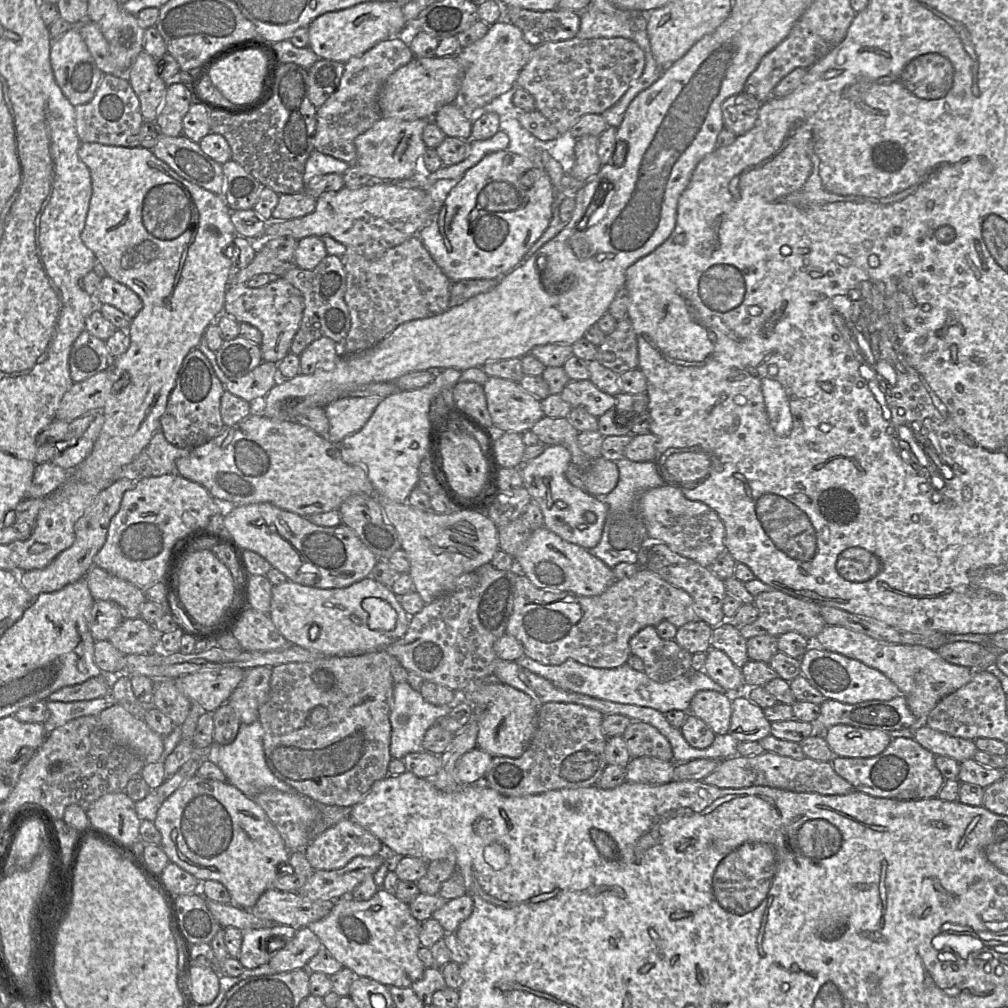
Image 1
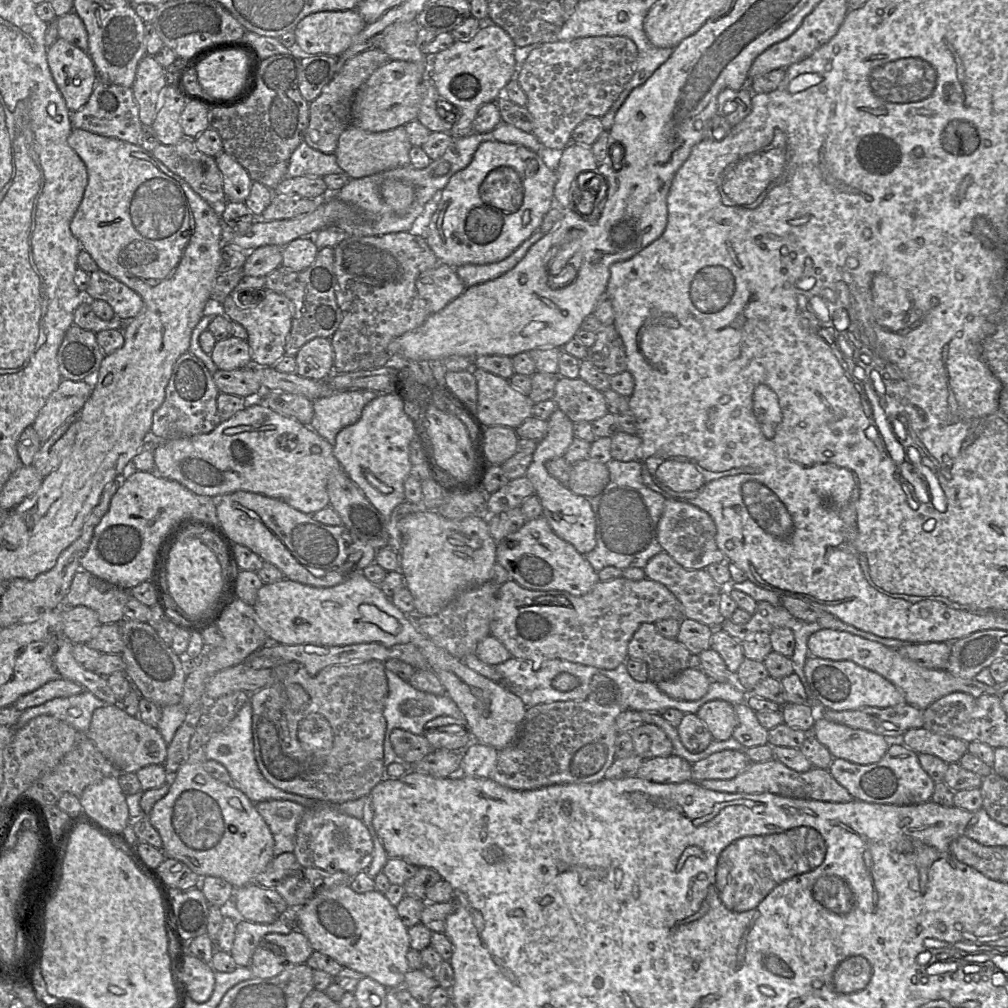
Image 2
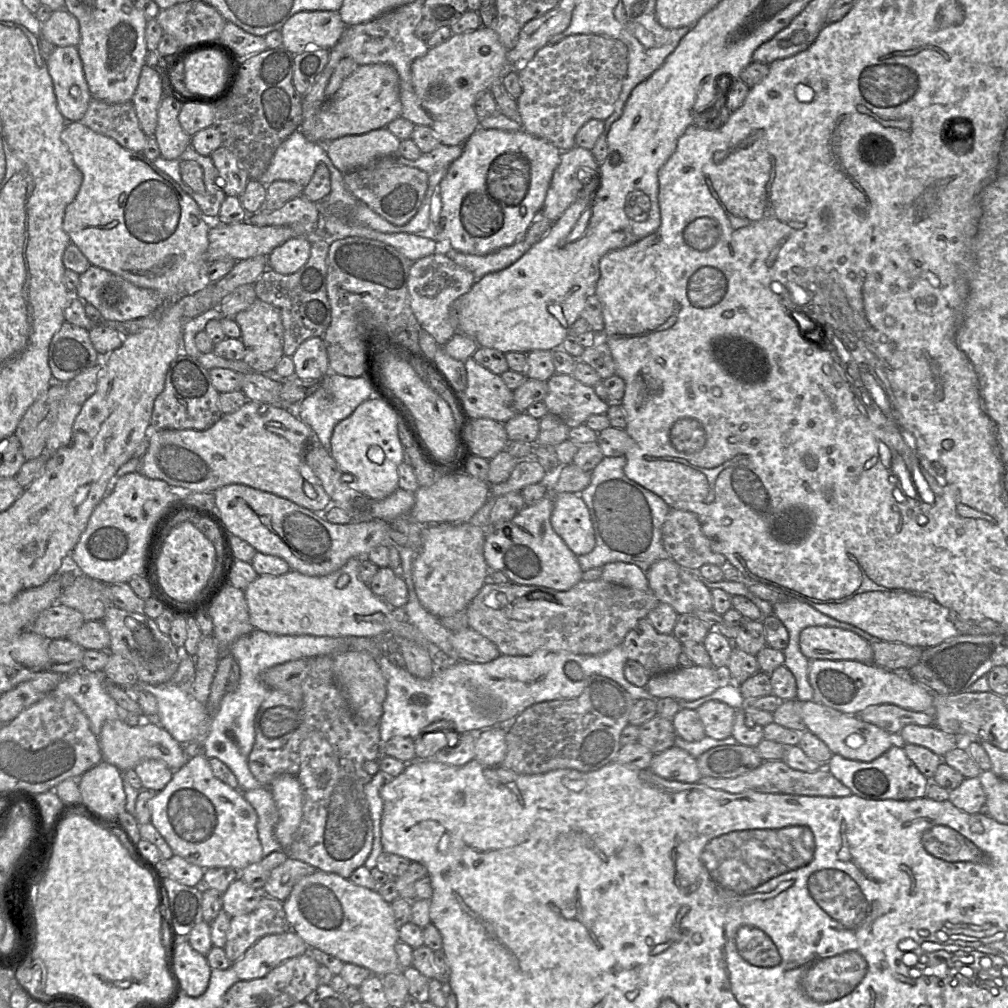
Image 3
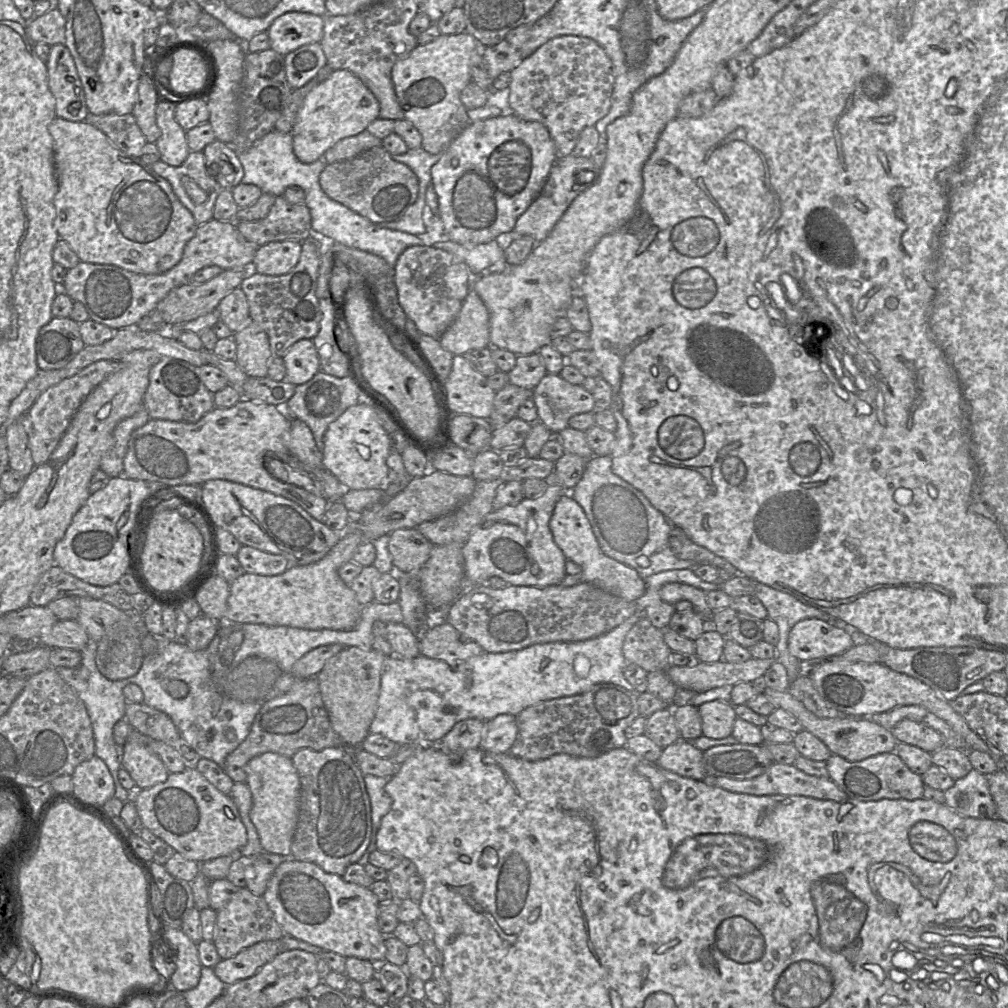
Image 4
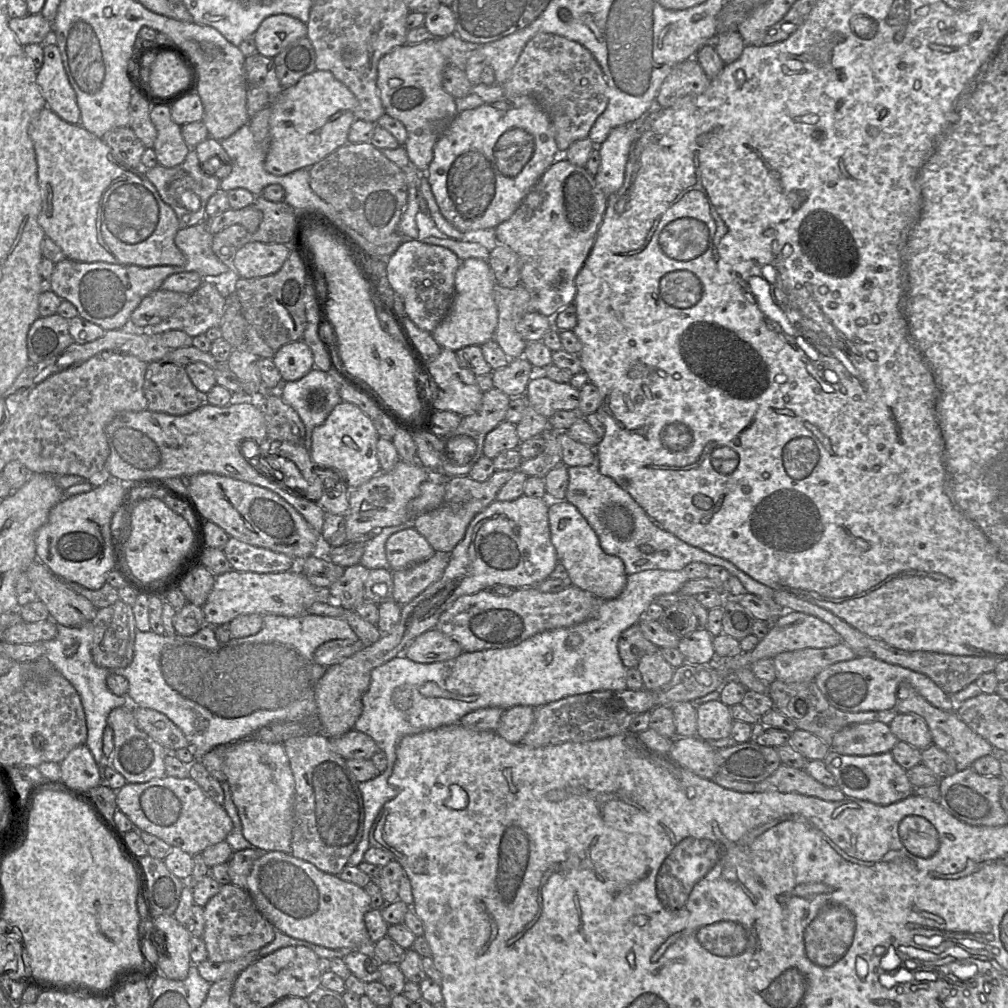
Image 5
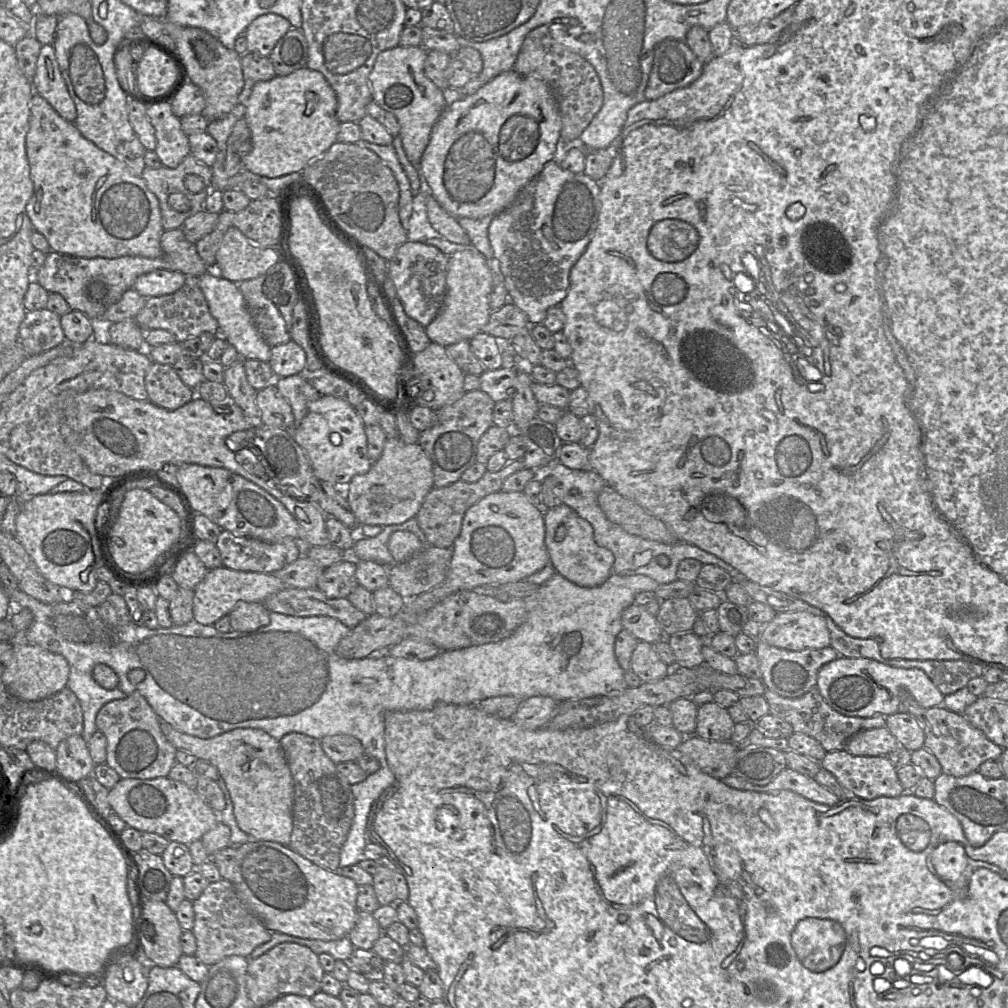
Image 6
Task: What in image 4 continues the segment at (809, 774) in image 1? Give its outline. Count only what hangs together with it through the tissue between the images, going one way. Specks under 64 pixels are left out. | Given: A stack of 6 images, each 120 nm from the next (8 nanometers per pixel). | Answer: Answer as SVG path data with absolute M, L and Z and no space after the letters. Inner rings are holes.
M773 762L773 764L763 774L753 779L736 780L726 777L707 775L702 781L709 786L723 788L735 793L751 794L756 796L776 794L800 795L822 800L833 800L836 802L842 802L848 798L847 794L842 791L829 777L816 777L804 773L794 765L780 764L776 762Z

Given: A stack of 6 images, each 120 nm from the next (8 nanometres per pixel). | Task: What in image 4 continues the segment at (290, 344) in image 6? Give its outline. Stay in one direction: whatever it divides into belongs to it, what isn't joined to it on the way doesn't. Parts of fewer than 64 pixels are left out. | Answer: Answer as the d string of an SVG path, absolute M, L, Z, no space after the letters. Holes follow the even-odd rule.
M301 339L293 344L283 360L286 367L285 380L295 385L306 383L320 371L319 356L311 339Z

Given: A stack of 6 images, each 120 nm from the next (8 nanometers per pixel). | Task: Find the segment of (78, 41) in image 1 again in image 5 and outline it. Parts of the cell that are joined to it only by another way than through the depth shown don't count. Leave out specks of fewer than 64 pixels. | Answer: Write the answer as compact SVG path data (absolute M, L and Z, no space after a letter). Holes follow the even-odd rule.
M53 42L42 43L44 59L37 72L37 83L49 107L64 121L80 124L76 93L67 77L59 48Z

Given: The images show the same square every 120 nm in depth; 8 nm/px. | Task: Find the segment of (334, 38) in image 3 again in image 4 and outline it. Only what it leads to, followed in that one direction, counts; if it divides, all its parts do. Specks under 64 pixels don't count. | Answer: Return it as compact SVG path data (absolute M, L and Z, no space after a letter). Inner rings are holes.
M286 12L277 17L267 30L270 49L286 55L323 37L324 17L306 12Z

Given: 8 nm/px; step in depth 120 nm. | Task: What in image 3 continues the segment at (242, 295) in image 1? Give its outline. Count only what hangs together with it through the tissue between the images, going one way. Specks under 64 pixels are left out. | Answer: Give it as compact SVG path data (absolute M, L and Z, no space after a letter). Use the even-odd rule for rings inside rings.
M257 299L251 307L237 313L235 315L235 321L241 329L240 339L245 346L243 361L249 364L255 372L273 376L276 364L284 355L284 328L279 309Z

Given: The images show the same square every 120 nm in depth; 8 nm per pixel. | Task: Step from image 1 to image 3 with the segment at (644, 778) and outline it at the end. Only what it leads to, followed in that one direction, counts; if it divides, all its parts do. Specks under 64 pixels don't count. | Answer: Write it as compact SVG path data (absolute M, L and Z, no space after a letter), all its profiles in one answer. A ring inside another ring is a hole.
M677 746L654 755L649 769L667 780L685 783L697 783L702 777L697 759Z

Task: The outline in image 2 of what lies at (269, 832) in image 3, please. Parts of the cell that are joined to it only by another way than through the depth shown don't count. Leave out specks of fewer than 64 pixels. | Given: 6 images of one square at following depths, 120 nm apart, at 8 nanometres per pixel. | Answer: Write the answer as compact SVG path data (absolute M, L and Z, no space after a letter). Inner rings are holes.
M290 800L261 801L255 807L273 835L274 856L293 852L297 827L307 808Z

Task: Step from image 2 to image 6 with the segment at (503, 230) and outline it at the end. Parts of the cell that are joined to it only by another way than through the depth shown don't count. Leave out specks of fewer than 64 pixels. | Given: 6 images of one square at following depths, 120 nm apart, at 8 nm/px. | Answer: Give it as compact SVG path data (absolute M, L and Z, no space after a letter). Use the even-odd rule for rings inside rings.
M509 70L474 94L447 105L433 126L420 168L436 201L453 217L478 219L495 216L508 208L544 165L553 160L561 127L559 107L547 83Z

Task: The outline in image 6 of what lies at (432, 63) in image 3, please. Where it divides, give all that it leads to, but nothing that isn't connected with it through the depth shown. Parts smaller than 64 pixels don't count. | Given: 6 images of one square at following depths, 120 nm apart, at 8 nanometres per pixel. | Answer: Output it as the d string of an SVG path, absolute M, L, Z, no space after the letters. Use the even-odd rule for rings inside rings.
M421 45L384 50L377 56L369 75L373 101L397 118L405 153L414 167L420 167L433 126L447 107L442 89L424 73L427 51Z

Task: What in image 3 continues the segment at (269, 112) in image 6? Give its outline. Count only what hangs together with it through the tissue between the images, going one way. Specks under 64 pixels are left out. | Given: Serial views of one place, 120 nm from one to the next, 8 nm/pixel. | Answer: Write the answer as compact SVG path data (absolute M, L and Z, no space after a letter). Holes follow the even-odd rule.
M383 63L360 65L320 107L313 130L305 137L311 142L329 143L342 136L365 134L385 128L400 117L401 112L400 80L396 69Z

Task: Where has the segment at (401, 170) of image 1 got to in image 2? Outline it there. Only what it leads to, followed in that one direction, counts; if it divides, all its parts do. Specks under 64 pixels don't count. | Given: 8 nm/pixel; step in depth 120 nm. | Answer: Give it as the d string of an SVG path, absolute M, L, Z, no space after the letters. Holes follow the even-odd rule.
M350 125L339 137L334 152L340 168L352 179L360 179L387 170L410 165L409 151L412 147L405 127L370 132Z

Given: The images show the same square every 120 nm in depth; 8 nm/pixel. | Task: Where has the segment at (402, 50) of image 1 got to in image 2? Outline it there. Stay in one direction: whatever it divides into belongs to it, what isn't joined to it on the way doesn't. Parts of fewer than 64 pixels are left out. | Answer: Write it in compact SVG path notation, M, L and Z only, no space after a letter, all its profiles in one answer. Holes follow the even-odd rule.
M374 47L345 62L320 95L309 103L309 125L304 140L310 147L326 154L334 154L340 135L352 123L351 107L357 90L377 68L389 61L389 56L383 50Z

